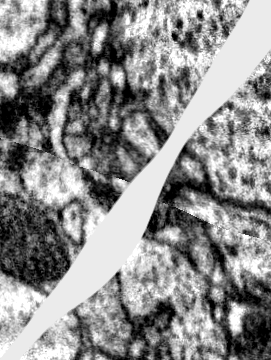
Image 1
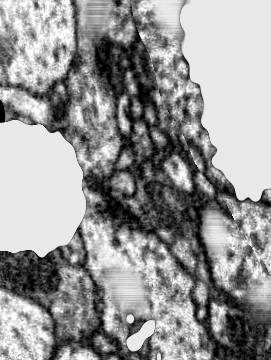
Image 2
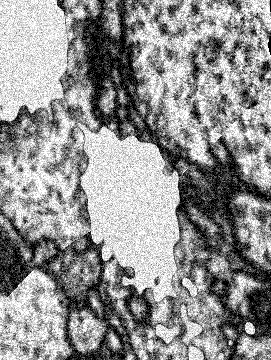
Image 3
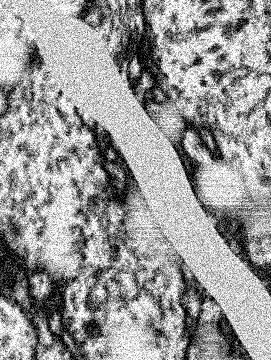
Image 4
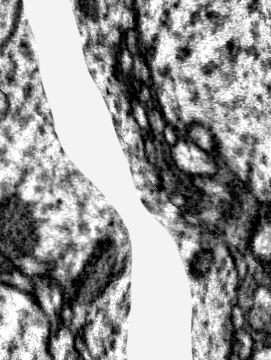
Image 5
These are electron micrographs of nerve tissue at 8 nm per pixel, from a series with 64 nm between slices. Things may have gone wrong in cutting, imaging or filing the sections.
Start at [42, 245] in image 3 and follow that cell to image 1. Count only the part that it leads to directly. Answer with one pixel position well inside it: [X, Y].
[71, 217]

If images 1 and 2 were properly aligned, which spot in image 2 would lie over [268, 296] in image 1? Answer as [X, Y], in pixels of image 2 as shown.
[245, 299]

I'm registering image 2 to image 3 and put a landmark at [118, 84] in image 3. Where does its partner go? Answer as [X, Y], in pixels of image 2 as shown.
[134, 88]

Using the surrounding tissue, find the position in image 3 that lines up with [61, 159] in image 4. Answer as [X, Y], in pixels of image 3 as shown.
[66, 161]

